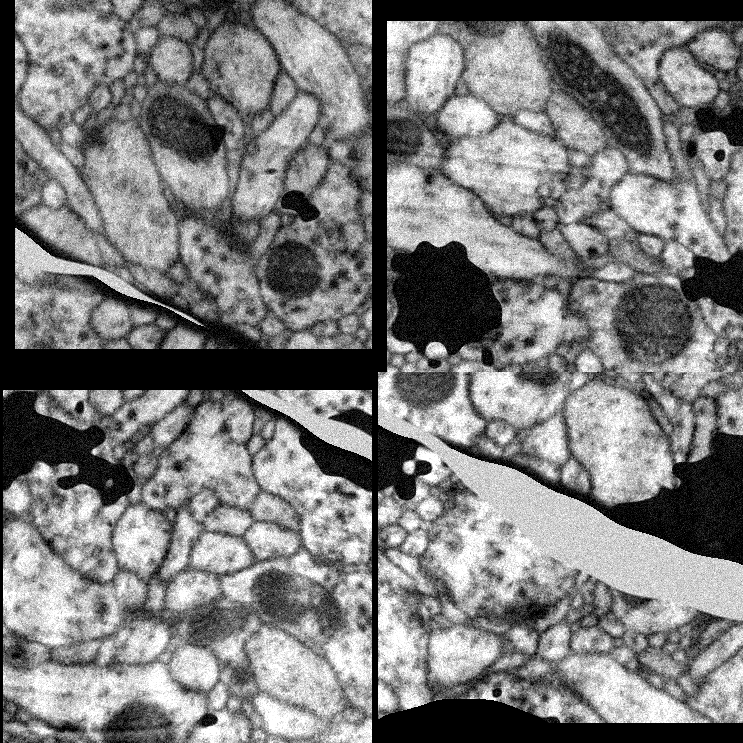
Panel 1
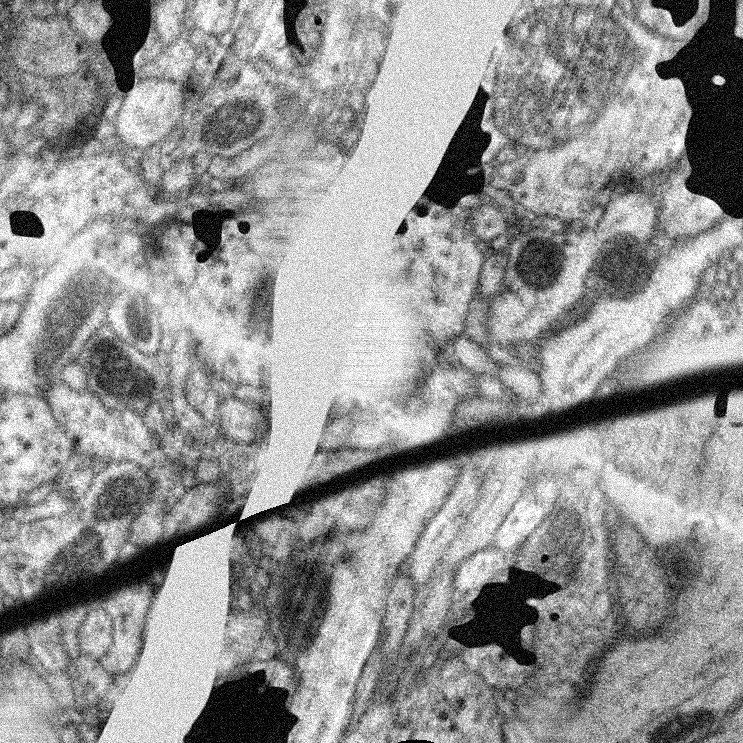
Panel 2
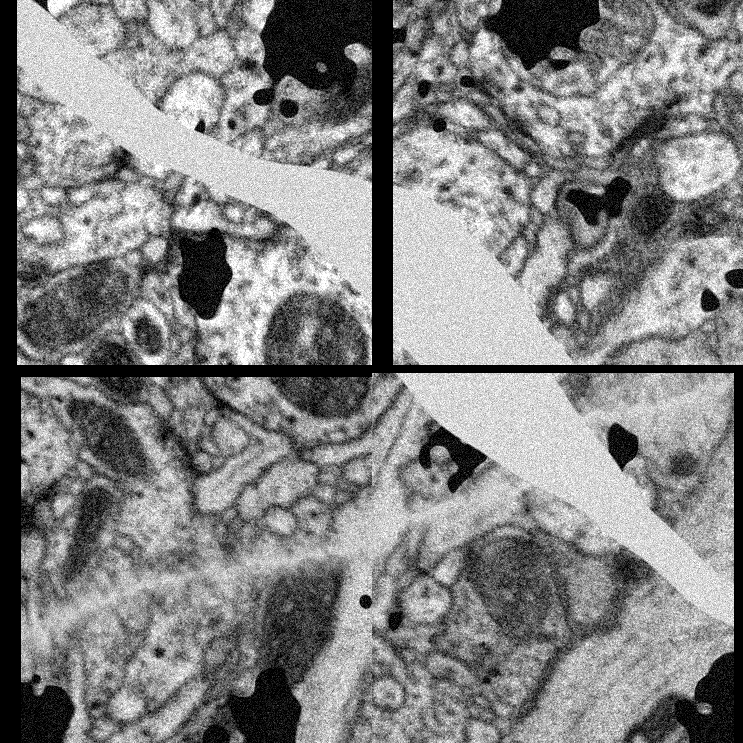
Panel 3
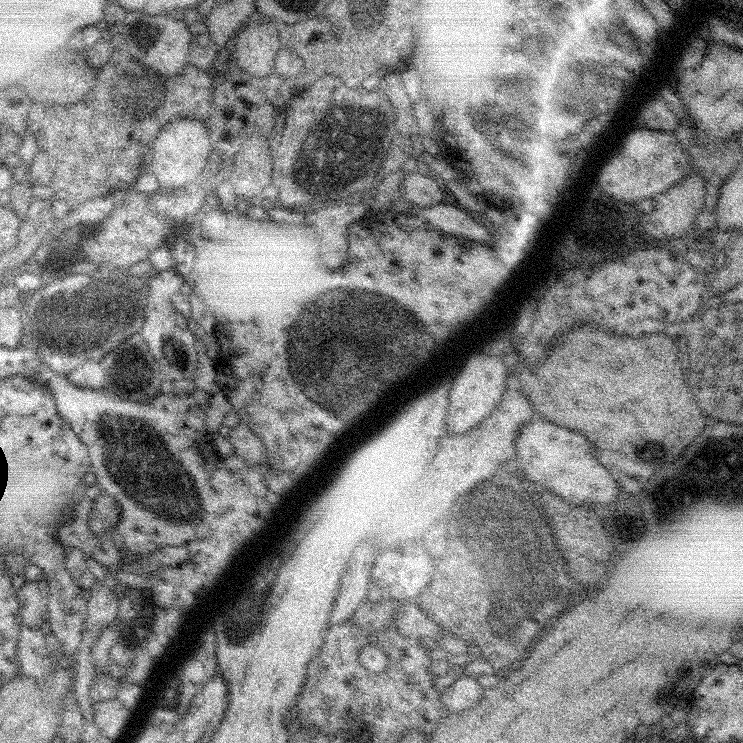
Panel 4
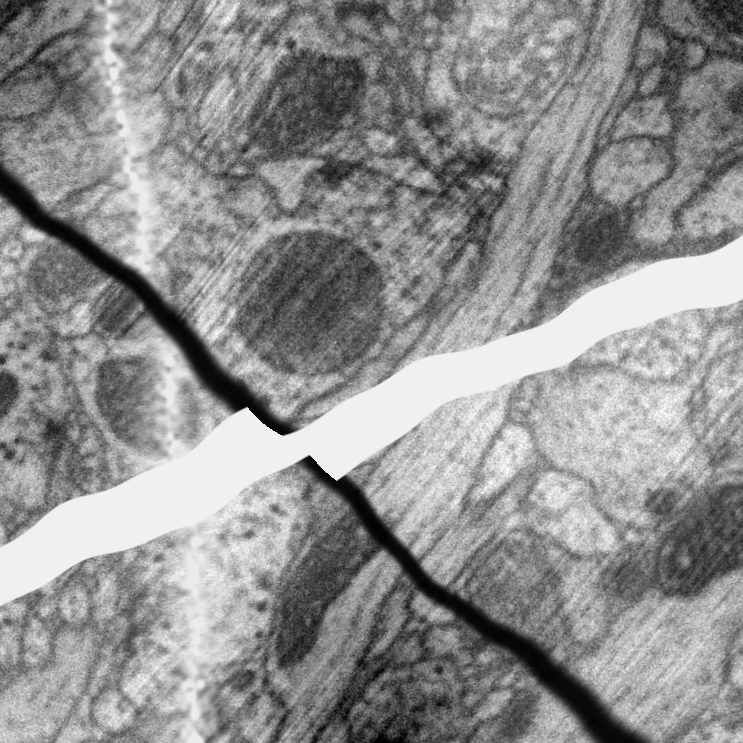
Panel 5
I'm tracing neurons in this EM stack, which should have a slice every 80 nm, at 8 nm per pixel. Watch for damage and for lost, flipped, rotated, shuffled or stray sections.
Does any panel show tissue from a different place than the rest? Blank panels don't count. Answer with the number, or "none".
1

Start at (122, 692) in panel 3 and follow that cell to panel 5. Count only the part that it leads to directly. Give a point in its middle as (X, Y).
(113, 715)

